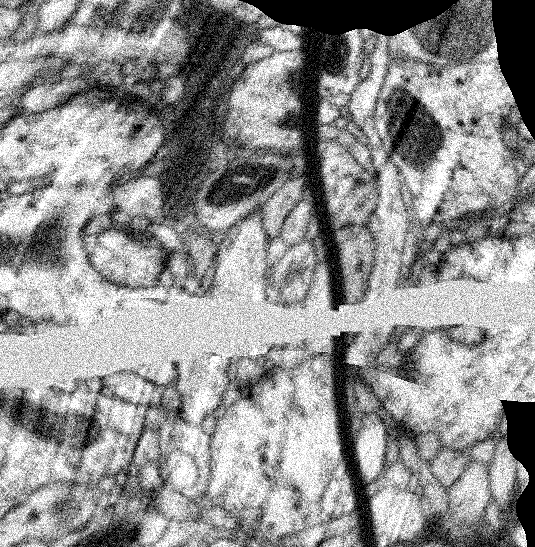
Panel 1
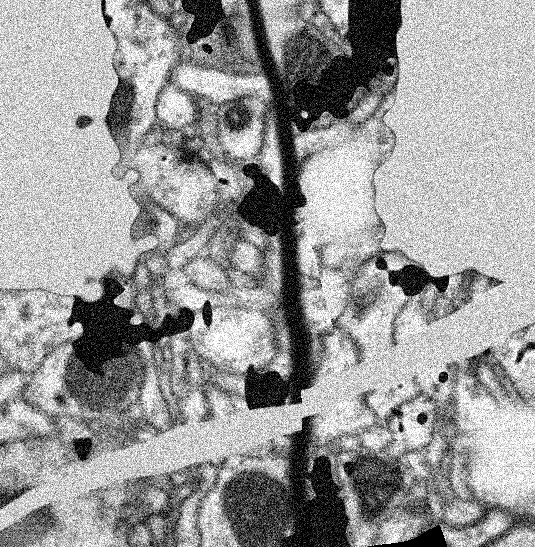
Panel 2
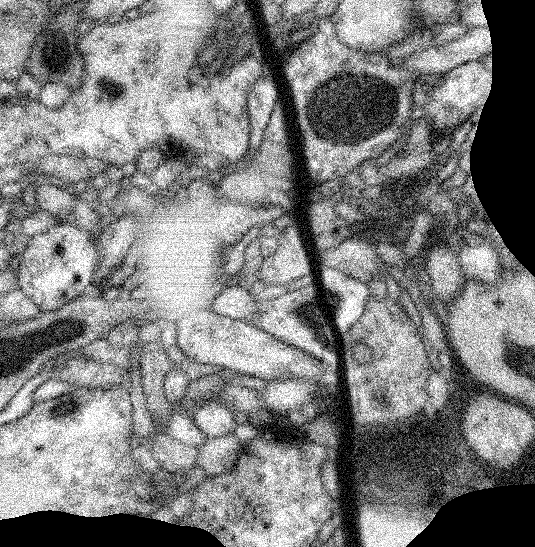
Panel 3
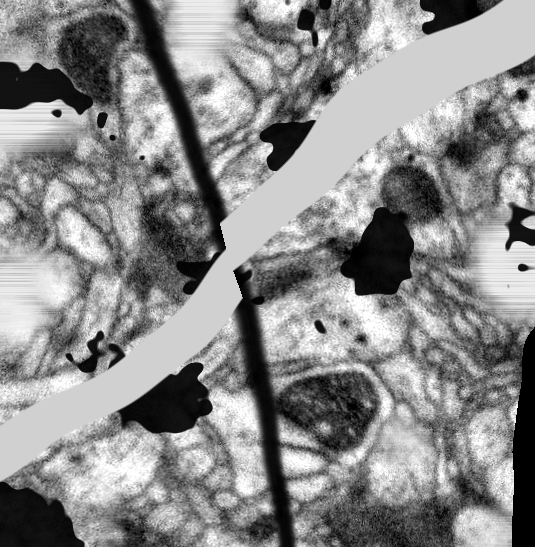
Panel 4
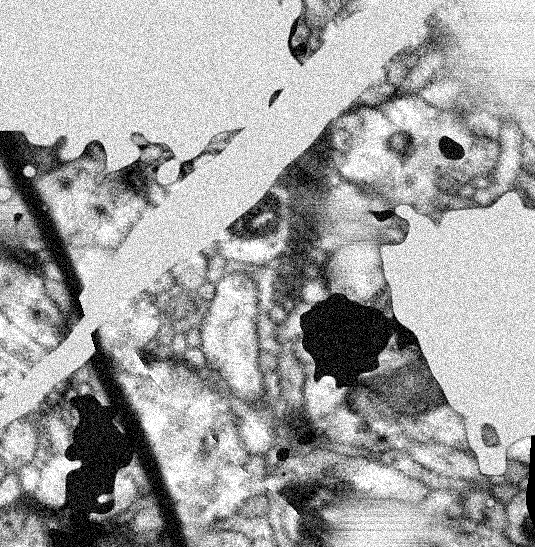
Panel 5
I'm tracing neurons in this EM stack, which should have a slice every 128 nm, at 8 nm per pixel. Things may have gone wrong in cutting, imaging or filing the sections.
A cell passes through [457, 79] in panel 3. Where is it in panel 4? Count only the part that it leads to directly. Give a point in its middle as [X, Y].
[514, 183]

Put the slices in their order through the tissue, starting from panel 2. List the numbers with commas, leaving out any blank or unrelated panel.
2, 1, 5, 4, 3

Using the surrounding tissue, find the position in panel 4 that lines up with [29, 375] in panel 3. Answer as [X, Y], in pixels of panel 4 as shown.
[13, 392]

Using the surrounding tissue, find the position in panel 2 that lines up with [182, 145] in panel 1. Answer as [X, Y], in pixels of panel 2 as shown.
[198, 57]

